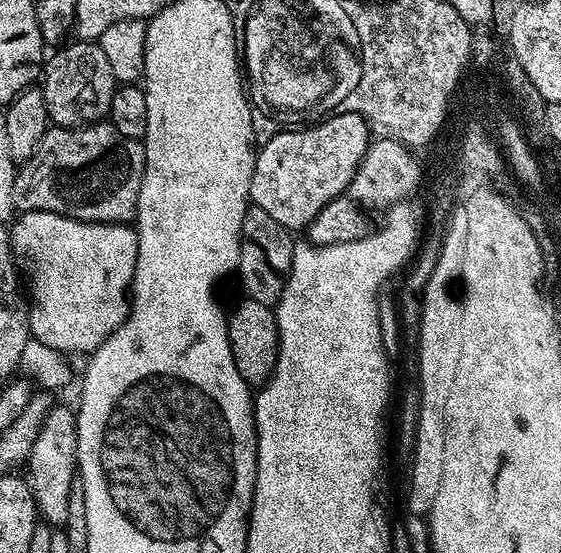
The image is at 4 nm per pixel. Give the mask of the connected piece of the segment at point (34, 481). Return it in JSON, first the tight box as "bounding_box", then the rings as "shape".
{"bounding_box":[27,405,79,528],"shape":[[[55,405],[47,413],[47,417],[39,429],[39,437],[35,437],[35,445],[31,445],[27,464],[28,471],[27,482],[33,491],[33,500],[37,503],[40,518],[50,528],[64,528],[69,502],[71,502],[71,489],[75,486],[75,478],[79,473],[77,465],[77,417],[72,406]]]}

